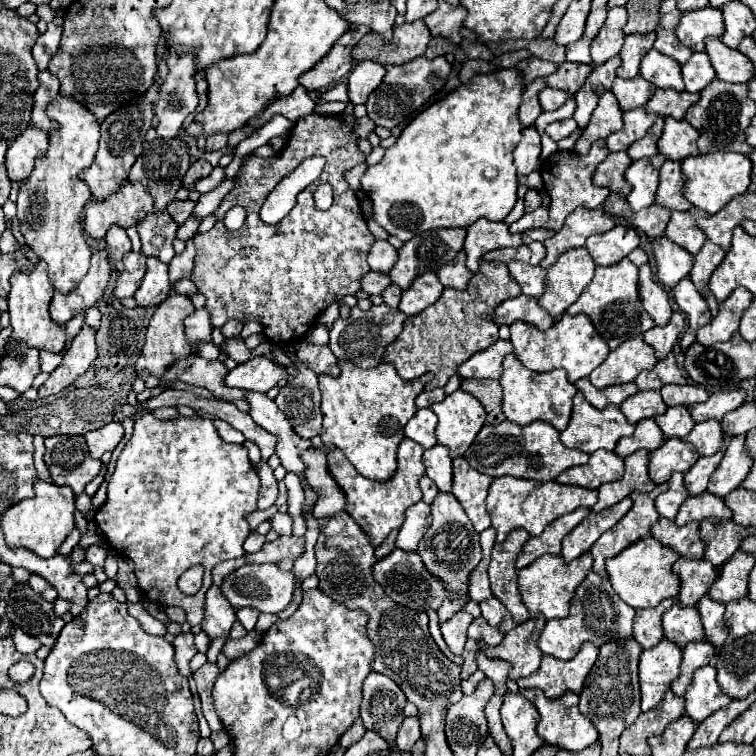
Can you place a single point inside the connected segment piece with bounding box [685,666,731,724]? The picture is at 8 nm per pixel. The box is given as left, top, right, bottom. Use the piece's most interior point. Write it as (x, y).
(704, 696)

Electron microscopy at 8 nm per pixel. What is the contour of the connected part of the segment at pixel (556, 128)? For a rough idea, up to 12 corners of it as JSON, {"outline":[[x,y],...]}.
{"outline":[[573,118],[547,126],[547,134],[557,142],[577,130]]}

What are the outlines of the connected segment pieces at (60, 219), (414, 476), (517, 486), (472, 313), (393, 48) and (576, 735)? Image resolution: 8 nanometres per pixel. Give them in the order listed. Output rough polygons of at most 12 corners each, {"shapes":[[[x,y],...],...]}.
{"shapes":[[[59,94],[59,124],[21,180],[25,244],[67,294],[89,270],[79,172],[95,158],[99,120]],[[397,448],[397,470],[369,480],[343,456],[327,454],[329,474],[347,498],[347,514],[373,546],[401,528],[421,500],[425,448]],[[513,476],[489,486],[487,512],[503,542],[597,502],[597,490]],[[503,262],[411,316],[383,362],[403,380],[457,366],[499,340],[493,310],[521,294]],[[423,20],[395,26],[383,42],[365,34],[353,58],[383,66],[423,56],[431,32]],[[573,692],[549,700],[521,694],[539,710],[537,734],[563,750],[597,742],[595,726],[577,710]]]}

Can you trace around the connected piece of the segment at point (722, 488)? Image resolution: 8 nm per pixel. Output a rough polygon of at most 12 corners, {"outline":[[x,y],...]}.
{"outline":[[735,436],[707,492],[725,498],[747,478],[753,460]]}

